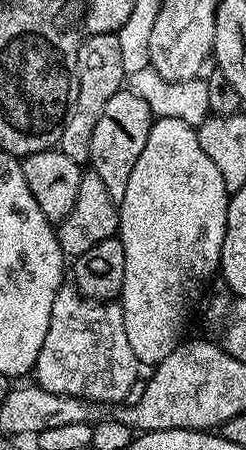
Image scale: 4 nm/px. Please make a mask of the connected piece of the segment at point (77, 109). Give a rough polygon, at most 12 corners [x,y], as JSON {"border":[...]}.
{"border":[[116,33],[79,47],[59,148],[84,166],[107,99],[126,84]]}

